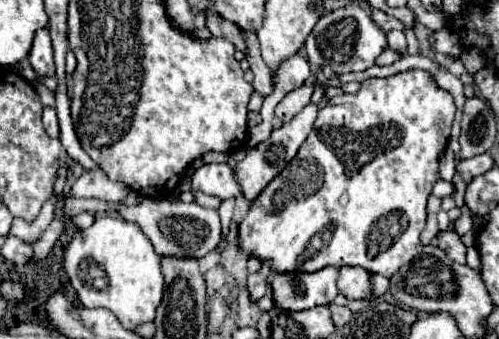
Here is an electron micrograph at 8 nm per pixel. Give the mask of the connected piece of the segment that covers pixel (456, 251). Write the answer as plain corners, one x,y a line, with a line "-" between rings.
440,231
438,233
438,247
448,255
448,259
456,261
456,263
466,264
466,247
460,241
456,231

